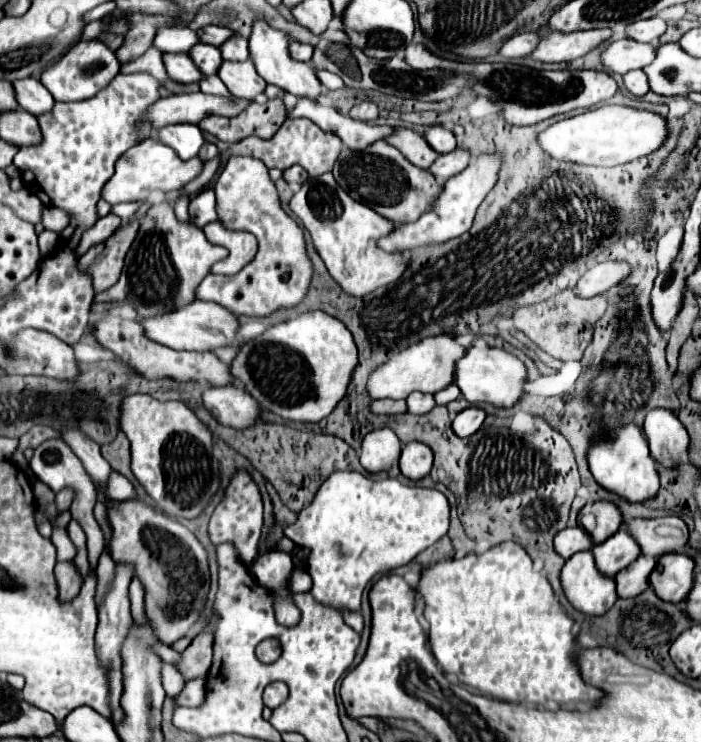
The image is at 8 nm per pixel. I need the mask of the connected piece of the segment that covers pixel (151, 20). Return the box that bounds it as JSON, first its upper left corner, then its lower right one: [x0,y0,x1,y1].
[117,13,183,63]

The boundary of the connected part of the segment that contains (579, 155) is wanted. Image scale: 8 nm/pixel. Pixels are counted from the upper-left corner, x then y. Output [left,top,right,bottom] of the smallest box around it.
[539,105,669,167]

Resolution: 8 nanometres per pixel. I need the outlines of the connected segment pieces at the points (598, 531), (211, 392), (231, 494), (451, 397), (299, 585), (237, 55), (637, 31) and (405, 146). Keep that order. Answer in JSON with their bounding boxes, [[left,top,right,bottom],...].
[[581,501,623,545],[203,385,261,429],[209,469,263,565],[435,385,461,405],[289,567,311,593],[219,35,249,61],[627,17,667,41],[385,127,439,169]]

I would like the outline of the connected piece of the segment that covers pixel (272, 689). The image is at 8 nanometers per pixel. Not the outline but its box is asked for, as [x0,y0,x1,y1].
[263,683,289,709]

